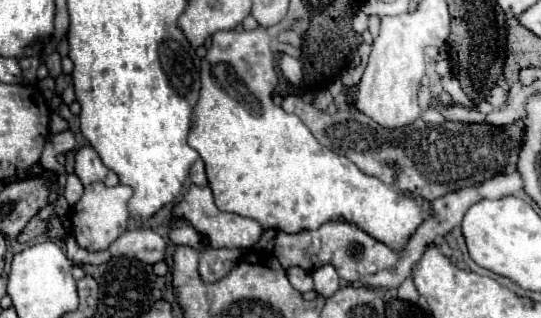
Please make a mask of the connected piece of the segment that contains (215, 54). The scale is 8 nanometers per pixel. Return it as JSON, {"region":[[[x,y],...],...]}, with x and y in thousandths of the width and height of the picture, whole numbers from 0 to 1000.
{"region":[[[492,91],[403,97],[392,110],[392,148],[373,192],[373,280],[359,336],[359,393],[348,450],[381,513],[381,550],[403,657],[466,682],[488,720],[514,714],[529,733],[588,720],[588,708],[625,682],[662,708],[721,783],[743,789],[780,695],[802,676],[799,638],[784,619],[721,594],[702,563],[669,544],[647,500],[591,456],[551,362],[536,362],[506,330],[499,286],[506,286],[510,261],[514,230]]]}

